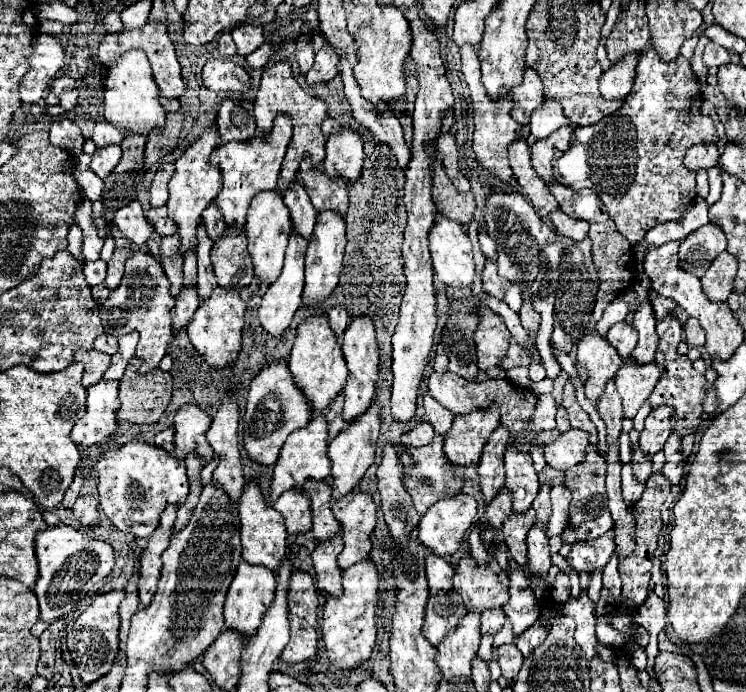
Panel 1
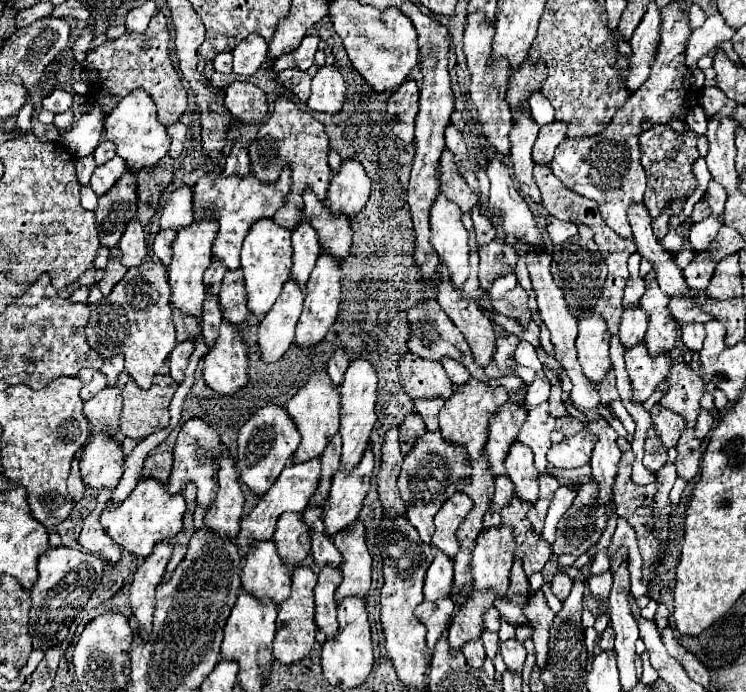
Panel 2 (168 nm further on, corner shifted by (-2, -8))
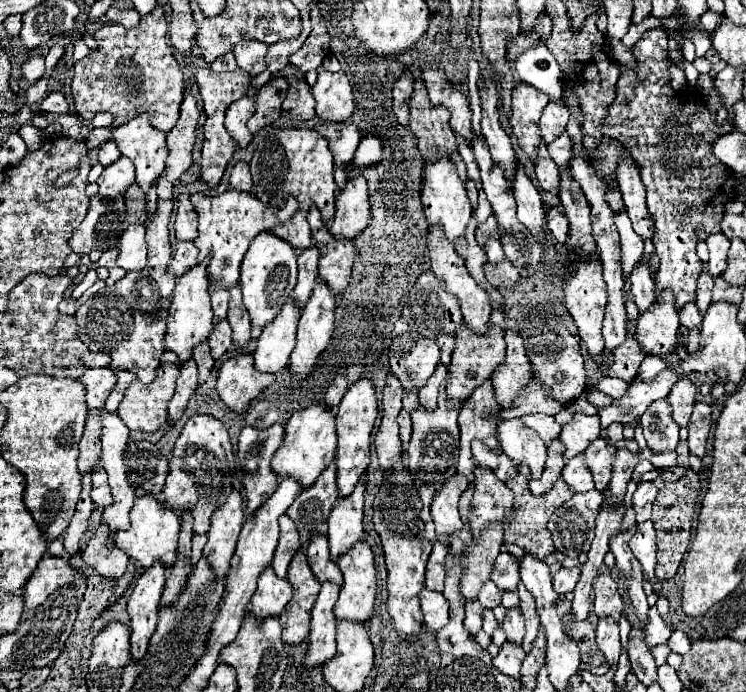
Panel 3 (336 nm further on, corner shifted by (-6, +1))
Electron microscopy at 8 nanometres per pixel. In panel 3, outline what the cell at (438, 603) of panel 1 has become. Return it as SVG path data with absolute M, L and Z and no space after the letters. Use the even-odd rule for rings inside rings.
M424 588L420 592L420 604L424 612L424 626L438 632L448 622L448 606L446 598L442 598L442 592L432 592Z

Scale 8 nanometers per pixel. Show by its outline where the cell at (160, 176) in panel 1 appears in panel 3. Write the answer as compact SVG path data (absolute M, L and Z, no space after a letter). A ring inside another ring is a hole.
M182 194L176 202L176 222L174 222L176 238L182 242L194 240L198 236L198 216L190 206L190 196Z

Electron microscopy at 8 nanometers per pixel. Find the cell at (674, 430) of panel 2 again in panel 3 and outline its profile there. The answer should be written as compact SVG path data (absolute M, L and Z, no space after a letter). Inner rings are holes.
M682 378L678 380L670 394L668 394L668 402L672 404L674 408L674 420L680 424L680 426L688 426L688 420L690 420L690 414L692 414L692 408L696 404L696 386L690 378Z

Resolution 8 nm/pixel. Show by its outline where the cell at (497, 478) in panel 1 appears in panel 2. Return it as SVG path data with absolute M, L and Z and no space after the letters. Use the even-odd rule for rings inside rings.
M516 393L506 401L506 407L502 407L502 411L498 411L498 415L494 415L494 419L490 421L490 439L484 451L486 451L490 471L494 477L506 475L504 459L510 447L514 445L524 419L526 419L524 395Z

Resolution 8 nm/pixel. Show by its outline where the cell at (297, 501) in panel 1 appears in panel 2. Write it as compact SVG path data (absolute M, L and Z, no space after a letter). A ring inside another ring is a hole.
M282 513L274 531L274 541L278 545L278 555L286 559L288 567L294 567L310 553L312 535L298 513Z

